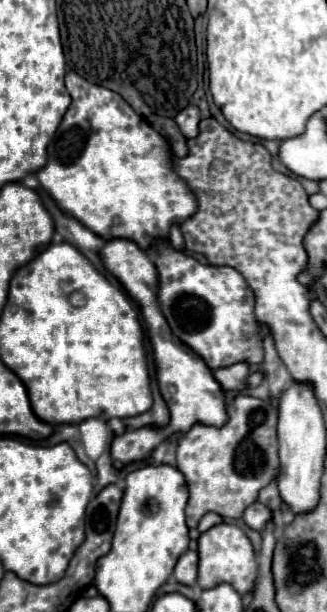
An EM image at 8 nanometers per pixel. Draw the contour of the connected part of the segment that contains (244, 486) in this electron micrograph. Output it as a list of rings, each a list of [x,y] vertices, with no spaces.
[[[237,395],[231,403],[227,403],[227,415],[229,421],[223,427],[213,425],[201,425],[195,423],[187,433],[181,435],[177,445],[177,467],[185,475],[189,485],[189,503],[185,509],[187,525],[197,527],[199,519],[215,511],[221,517],[241,517],[243,509],[257,501],[257,493],[271,483],[271,479],[277,475],[277,411],[263,399],[251,397],[251,395]]]

